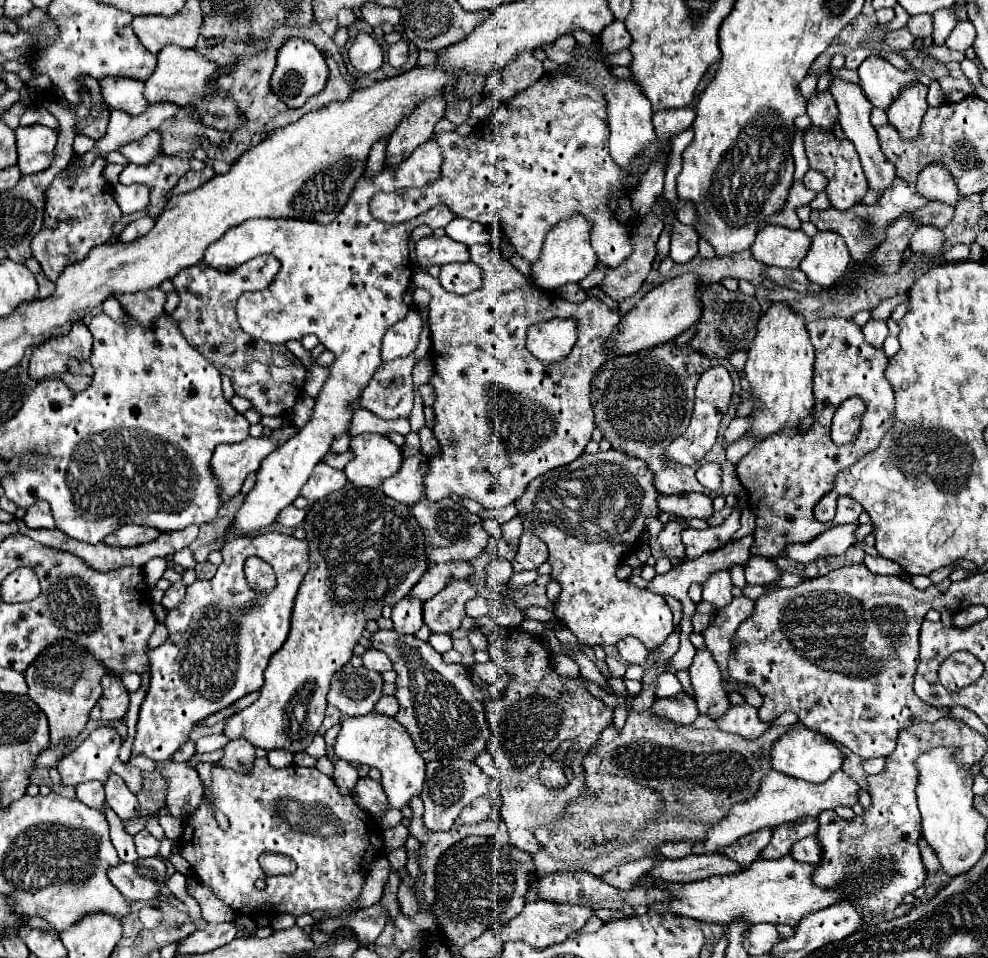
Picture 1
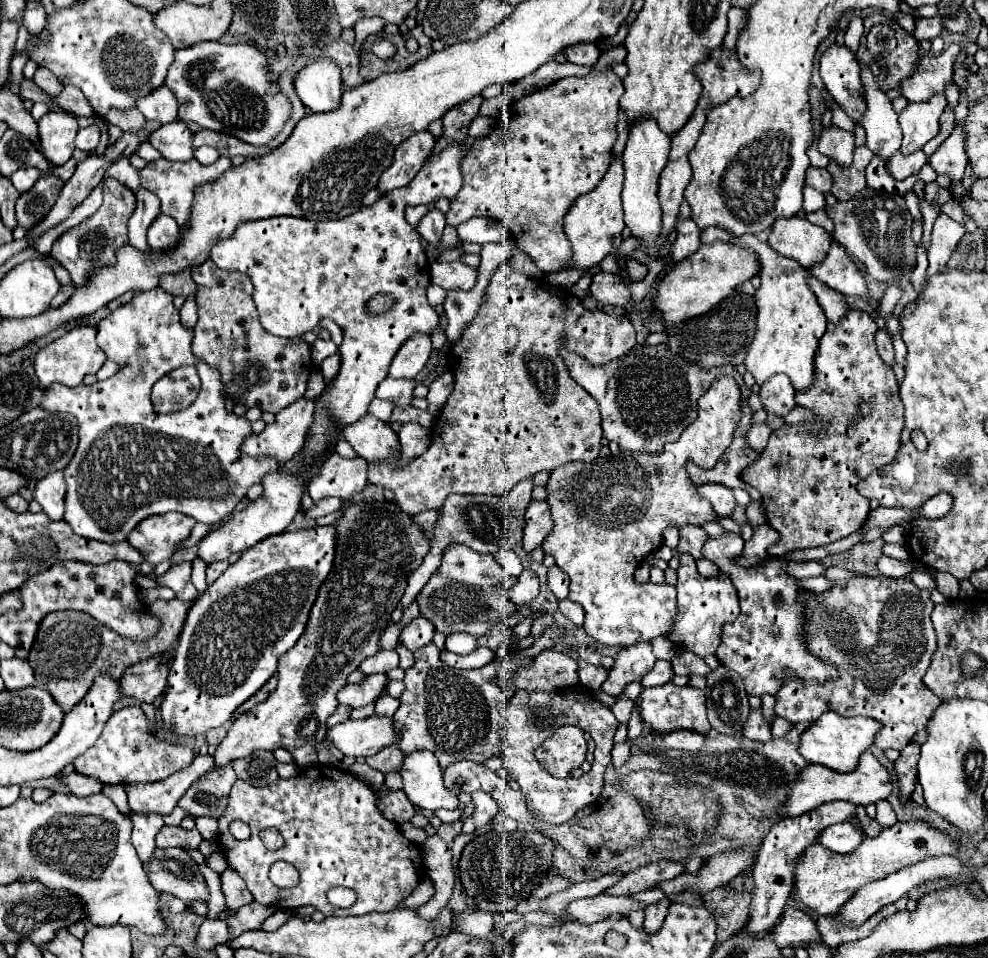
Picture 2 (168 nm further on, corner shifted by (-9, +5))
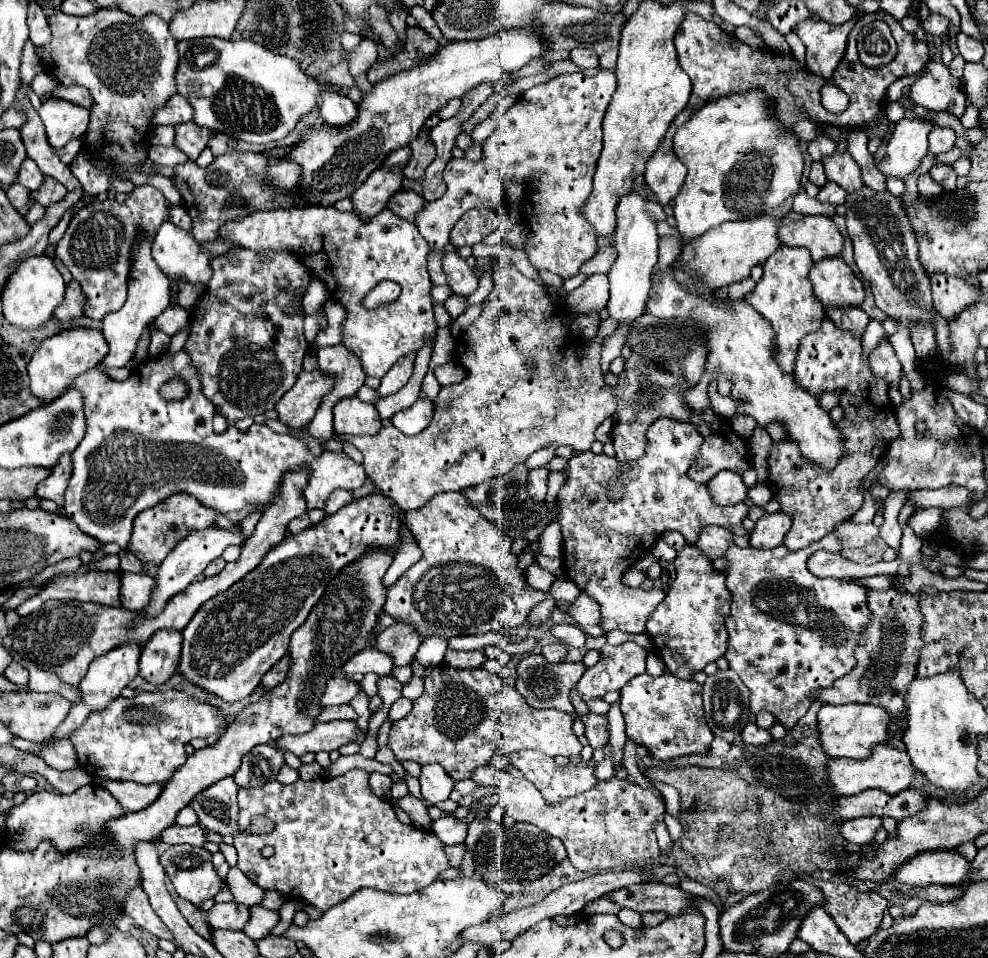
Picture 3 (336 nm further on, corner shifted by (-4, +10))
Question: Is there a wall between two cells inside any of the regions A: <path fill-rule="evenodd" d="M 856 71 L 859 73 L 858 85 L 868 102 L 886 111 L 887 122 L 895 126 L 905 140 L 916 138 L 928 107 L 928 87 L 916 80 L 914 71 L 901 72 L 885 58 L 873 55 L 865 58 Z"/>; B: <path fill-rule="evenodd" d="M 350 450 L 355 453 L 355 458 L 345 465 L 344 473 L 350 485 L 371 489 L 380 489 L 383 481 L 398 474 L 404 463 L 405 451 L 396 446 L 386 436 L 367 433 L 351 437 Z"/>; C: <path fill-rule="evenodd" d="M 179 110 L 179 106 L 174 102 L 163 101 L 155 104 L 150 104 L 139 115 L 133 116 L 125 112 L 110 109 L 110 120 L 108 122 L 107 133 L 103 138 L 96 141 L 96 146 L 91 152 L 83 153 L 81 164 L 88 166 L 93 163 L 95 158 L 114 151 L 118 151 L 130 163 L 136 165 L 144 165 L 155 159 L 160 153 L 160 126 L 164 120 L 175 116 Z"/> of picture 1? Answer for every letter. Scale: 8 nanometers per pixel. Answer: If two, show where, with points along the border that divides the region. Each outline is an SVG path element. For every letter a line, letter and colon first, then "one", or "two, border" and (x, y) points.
A: two, border (916, 80), (910, 81), (897, 94), (886, 108), (886, 111)
B: one
C: two, border (159, 131), (152, 130), (134, 141), (123, 144), (118, 150)

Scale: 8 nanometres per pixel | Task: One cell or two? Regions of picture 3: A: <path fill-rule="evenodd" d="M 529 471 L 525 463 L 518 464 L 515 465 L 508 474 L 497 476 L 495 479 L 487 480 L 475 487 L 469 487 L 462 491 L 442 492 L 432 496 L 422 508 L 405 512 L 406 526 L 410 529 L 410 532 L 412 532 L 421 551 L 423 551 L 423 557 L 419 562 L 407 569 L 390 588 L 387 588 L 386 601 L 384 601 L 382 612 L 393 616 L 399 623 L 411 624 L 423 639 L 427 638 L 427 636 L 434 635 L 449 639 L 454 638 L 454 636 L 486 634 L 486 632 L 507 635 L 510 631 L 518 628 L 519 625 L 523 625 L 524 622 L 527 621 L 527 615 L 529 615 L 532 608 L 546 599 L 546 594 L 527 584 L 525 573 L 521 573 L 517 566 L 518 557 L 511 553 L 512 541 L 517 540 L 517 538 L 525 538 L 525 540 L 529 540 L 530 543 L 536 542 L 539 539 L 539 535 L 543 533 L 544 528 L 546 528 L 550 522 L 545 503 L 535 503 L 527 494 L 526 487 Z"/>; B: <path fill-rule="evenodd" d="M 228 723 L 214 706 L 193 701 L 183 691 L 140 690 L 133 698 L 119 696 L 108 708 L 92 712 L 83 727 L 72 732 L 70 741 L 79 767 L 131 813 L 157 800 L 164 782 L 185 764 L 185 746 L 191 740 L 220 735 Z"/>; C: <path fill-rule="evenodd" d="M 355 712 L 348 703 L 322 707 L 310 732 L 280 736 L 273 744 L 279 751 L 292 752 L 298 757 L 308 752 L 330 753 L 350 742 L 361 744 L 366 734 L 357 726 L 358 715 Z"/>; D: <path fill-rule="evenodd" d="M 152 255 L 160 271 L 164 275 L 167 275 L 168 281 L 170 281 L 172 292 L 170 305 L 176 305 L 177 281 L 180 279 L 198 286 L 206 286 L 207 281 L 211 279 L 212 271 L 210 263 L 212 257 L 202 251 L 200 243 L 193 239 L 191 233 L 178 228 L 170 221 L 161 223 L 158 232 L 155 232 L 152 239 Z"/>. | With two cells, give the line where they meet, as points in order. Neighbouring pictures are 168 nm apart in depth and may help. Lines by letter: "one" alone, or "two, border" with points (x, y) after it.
A: two, border (462, 491), (461, 493), (465, 499), (484, 517), (505, 532), (511, 541)
B: two, border (95, 778), (132, 780), (147, 784), (153, 782), (163, 783)
C: two, border (317, 721), (324, 722), (335, 719), (354, 721)
D: one

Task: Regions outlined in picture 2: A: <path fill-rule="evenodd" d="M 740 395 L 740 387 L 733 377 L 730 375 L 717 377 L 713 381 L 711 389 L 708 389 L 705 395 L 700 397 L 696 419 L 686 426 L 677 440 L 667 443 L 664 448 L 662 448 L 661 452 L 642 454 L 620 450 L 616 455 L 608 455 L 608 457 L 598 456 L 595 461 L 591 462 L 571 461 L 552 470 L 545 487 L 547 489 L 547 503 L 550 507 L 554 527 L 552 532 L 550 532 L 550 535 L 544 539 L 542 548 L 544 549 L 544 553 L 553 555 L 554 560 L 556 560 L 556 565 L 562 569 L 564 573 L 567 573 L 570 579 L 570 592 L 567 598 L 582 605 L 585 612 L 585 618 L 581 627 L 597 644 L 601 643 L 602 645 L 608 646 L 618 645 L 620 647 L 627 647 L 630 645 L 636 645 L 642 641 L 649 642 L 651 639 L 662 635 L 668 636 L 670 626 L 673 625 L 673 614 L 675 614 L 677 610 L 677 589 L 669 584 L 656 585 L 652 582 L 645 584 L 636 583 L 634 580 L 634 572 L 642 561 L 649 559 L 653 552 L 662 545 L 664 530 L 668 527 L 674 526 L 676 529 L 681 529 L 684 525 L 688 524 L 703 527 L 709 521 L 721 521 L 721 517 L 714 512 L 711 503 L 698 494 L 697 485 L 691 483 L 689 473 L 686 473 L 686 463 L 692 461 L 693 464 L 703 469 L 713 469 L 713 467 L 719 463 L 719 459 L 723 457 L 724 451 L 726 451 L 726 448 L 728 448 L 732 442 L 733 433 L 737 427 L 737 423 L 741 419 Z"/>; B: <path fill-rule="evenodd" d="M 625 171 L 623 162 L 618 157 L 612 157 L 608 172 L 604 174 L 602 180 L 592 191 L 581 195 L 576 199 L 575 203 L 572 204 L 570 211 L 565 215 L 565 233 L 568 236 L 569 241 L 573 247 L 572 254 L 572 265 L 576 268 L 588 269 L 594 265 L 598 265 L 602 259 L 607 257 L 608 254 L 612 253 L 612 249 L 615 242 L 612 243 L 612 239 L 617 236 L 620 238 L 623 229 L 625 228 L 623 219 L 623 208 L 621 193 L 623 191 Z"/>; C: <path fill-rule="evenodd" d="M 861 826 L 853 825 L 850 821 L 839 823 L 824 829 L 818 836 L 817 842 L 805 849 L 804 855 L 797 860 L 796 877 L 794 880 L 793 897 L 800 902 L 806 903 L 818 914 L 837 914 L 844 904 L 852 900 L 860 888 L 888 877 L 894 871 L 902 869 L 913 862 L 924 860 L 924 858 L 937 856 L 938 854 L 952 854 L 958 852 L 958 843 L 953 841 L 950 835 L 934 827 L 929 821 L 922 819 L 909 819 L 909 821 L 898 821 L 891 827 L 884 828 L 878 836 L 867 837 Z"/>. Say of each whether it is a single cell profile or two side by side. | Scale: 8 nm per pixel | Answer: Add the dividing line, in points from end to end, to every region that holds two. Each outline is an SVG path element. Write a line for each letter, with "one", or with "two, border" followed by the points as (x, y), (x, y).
A: one
B: one
C: two, border (866, 836), (855, 849), (847, 853), (836, 852), (822, 843), (816, 842)

